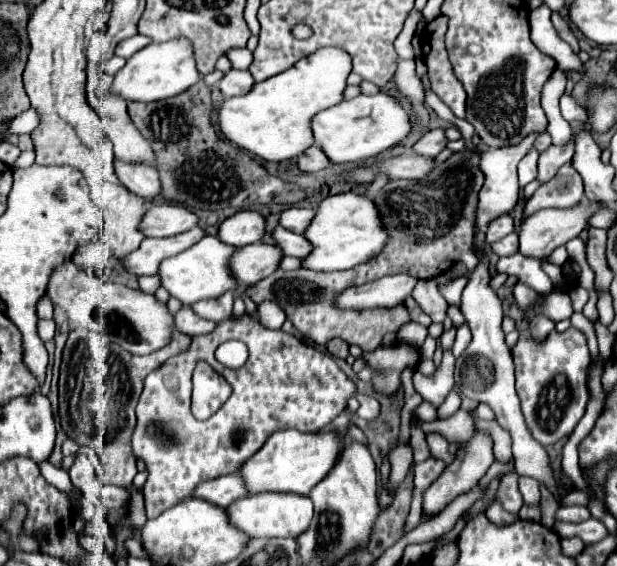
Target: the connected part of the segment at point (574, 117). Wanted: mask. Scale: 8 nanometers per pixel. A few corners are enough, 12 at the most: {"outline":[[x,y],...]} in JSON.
{"outline":[[562,94],[560,110],[572,124],[586,120],[584,106]]}

